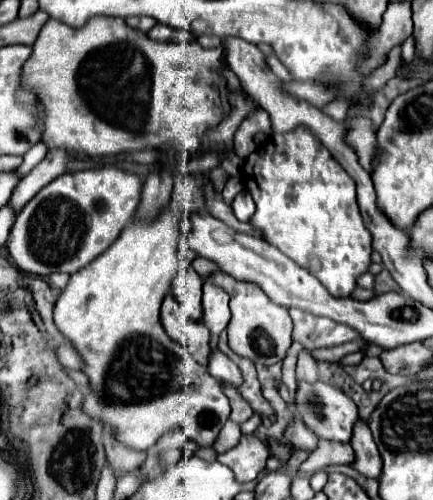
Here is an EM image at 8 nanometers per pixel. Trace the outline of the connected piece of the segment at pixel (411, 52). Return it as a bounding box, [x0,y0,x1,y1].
[401,36,415,65]

